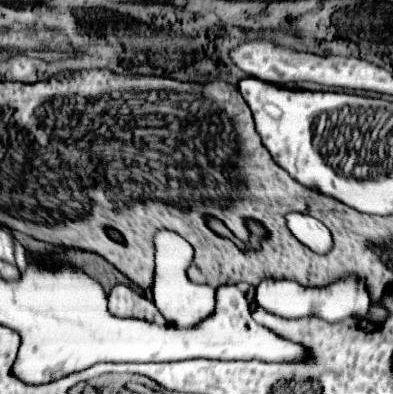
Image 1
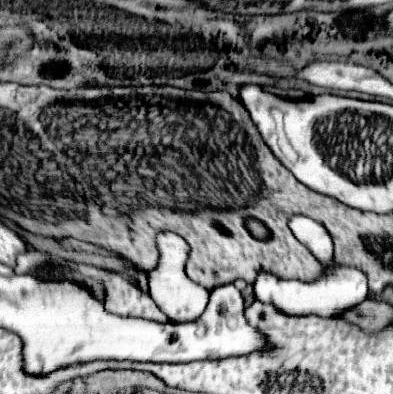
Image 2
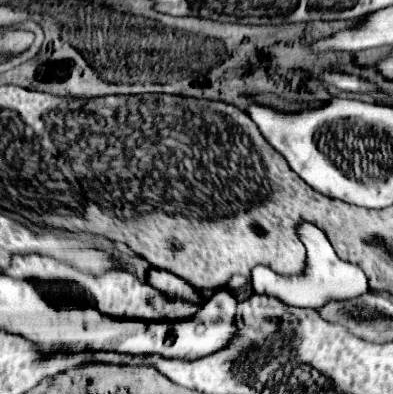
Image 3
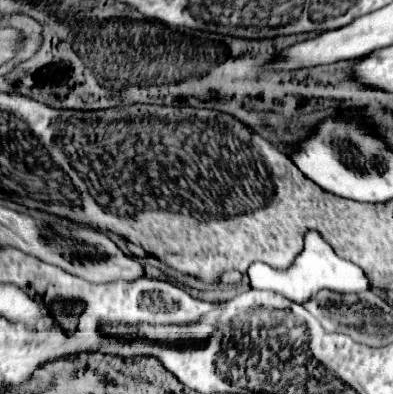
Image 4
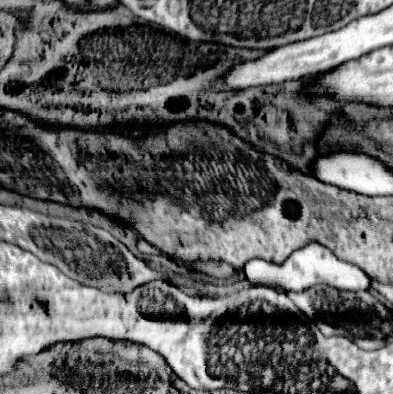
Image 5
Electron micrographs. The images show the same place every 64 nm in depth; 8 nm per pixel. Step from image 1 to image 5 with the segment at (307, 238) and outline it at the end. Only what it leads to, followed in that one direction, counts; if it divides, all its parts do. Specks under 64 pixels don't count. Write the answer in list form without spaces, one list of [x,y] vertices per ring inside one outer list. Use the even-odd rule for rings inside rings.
[[[312,240],[304,248],[296,250],[284,264],[266,264],[264,260],[250,260],[246,264],[244,272],[246,272],[246,278],[254,286],[280,288],[284,292],[304,292],[316,284],[326,284],[336,290],[350,290],[350,292],[370,288],[370,278],[358,266],[336,258],[326,246],[320,246],[316,240]]]

